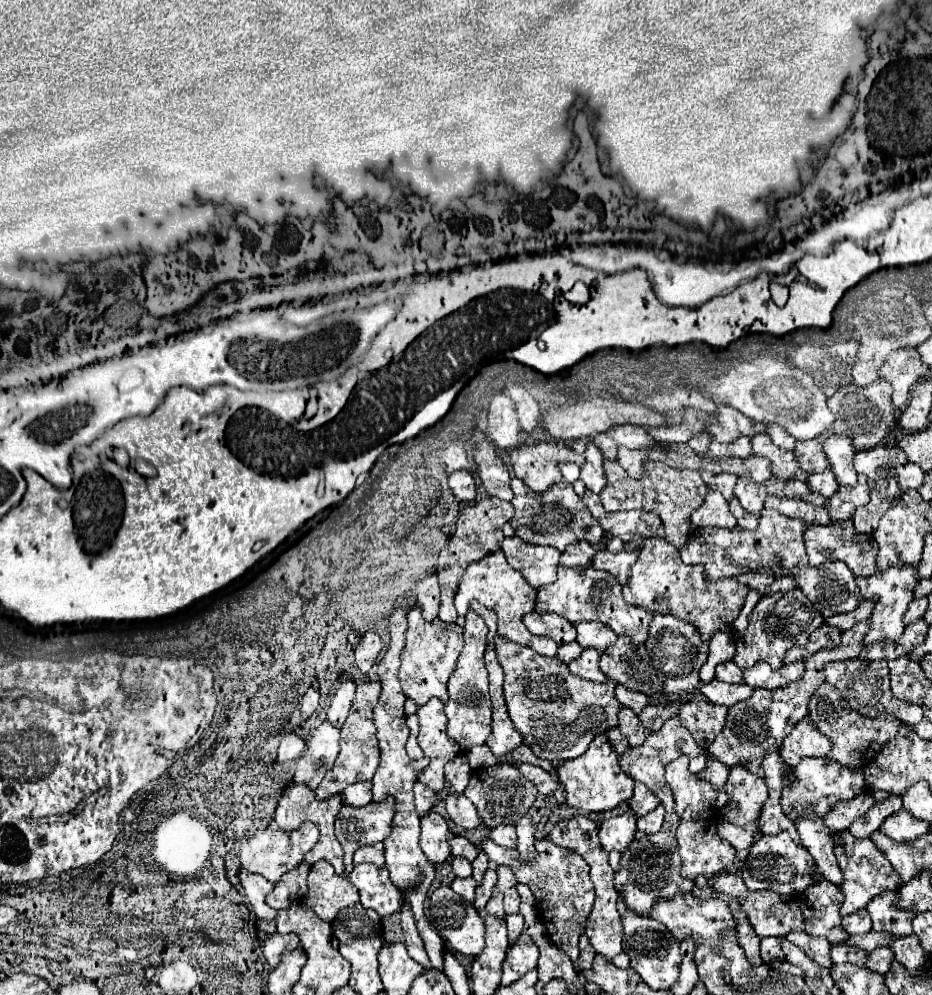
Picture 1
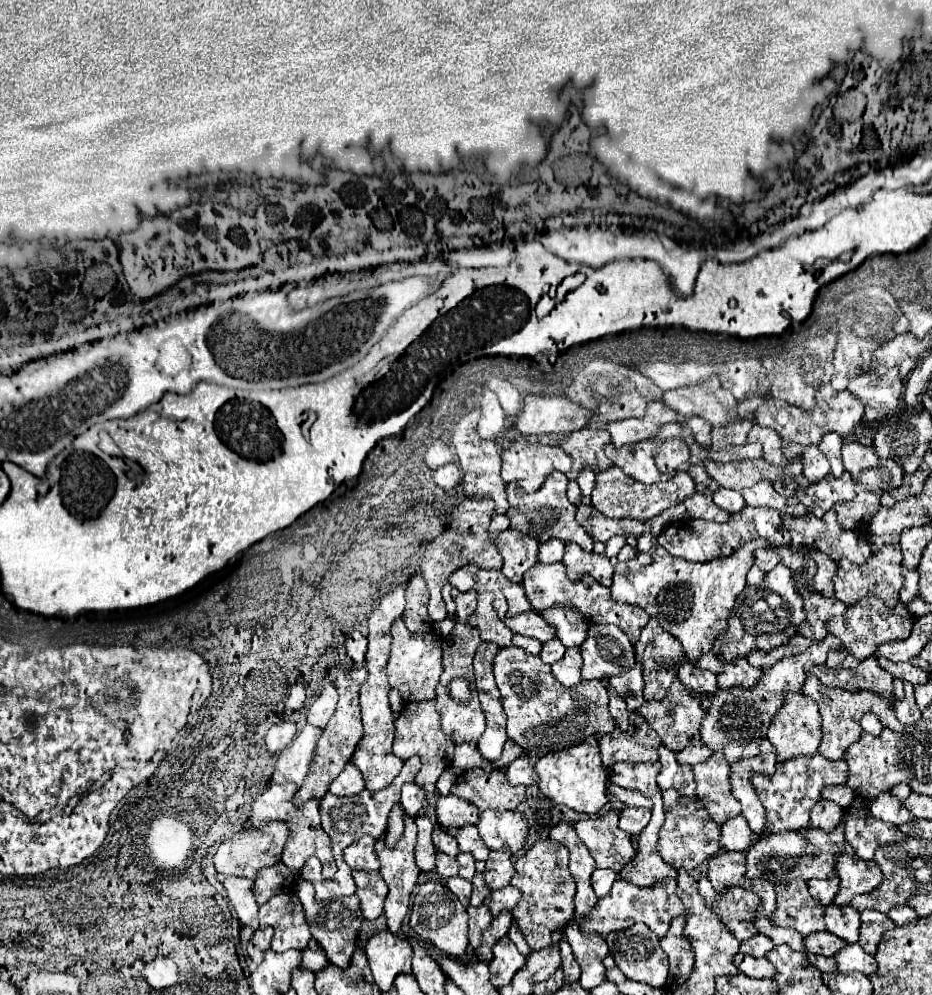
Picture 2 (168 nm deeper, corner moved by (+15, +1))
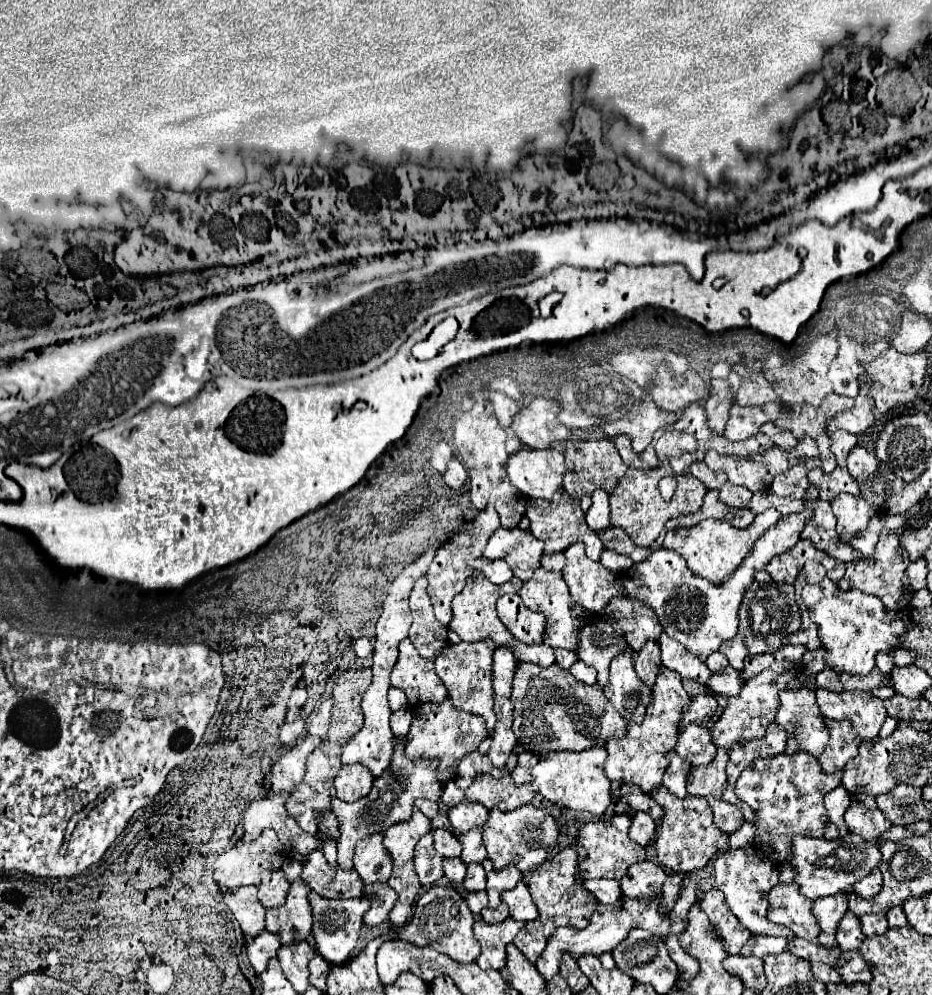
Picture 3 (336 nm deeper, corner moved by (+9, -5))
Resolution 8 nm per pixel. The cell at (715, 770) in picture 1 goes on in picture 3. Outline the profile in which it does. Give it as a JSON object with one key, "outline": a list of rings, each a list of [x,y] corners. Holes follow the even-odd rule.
{"outline":[[[691,723],[681,729],[675,753],[691,765],[709,765],[717,749],[711,741],[711,731],[707,727],[701,727],[699,723]]]}

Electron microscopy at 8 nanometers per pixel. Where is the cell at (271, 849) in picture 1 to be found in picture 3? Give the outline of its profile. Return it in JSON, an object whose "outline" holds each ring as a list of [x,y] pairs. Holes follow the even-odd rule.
{"outline":[[[269,829],[251,843],[239,841],[215,861],[213,879],[223,887],[235,889],[241,885],[259,885],[261,873],[283,865],[283,849],[275,833]]]}

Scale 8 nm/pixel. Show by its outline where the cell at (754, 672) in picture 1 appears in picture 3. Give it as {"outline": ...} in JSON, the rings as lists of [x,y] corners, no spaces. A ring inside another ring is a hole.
{"outline":[[[727,667],[723,671],[711,673],[711,681],[707,683],[707,687],[717,693],[717,695],[725,695],[731,697],[735,693],[739,693],[739,689],[743,687],[743,679],[741,679],[741,671]]]}

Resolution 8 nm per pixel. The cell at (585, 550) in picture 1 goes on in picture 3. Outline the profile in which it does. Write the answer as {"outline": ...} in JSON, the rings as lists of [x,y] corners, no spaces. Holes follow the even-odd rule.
{"outline":[[[555,553],[555,555],[543,555],[541,557],[541,567],[547,571],[561,571],[565,565],[565,555]]]}

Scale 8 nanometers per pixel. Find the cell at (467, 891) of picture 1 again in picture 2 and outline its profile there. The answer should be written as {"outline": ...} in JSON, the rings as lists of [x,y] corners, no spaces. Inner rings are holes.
{"outline":[[[455,875],[455,877],[449,877],[447,879],[447,889],[453,893],[453,895],[457,895],[457,899],[461,901],[461,905],[469,905],[469,897],[471,897],[471,883],[469,881],[465,881],[465,879],[461,879],[459,875]]]}

